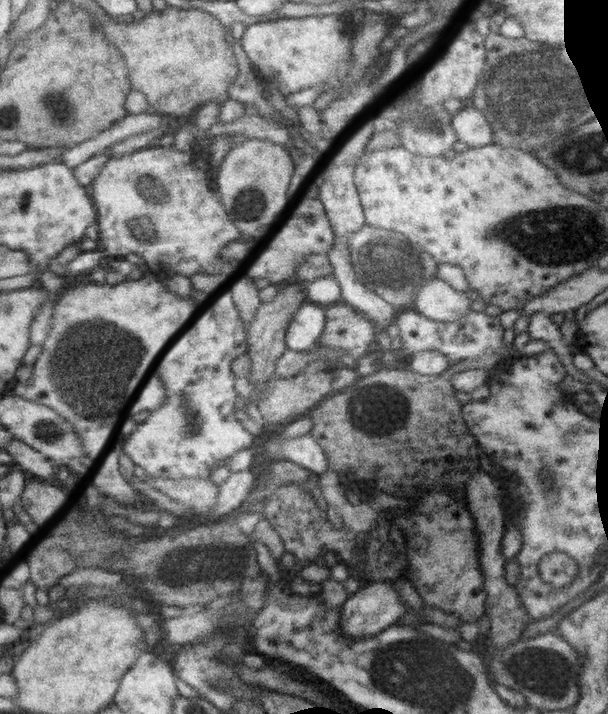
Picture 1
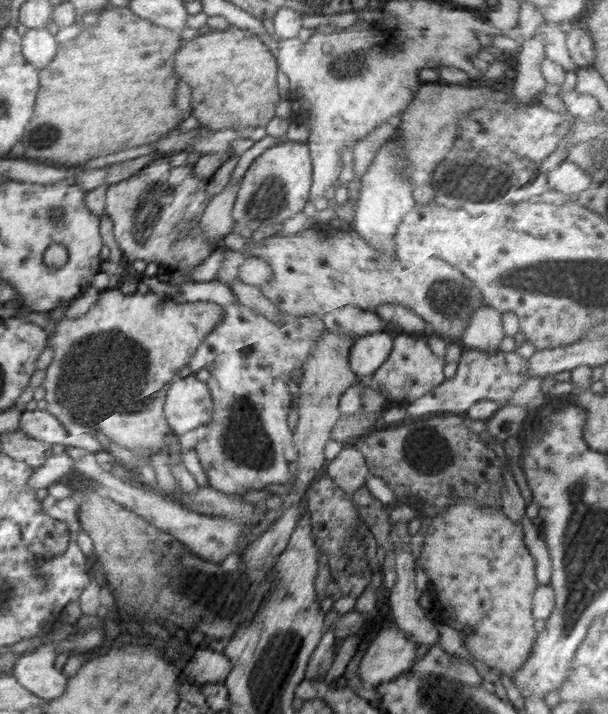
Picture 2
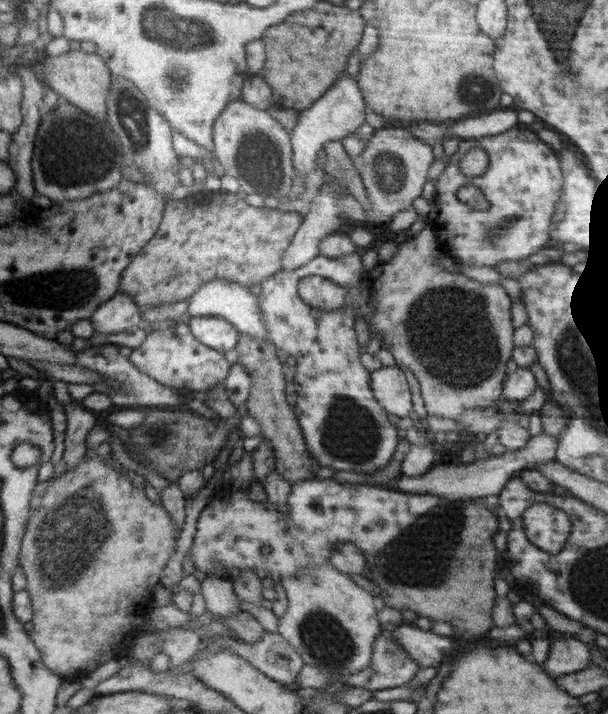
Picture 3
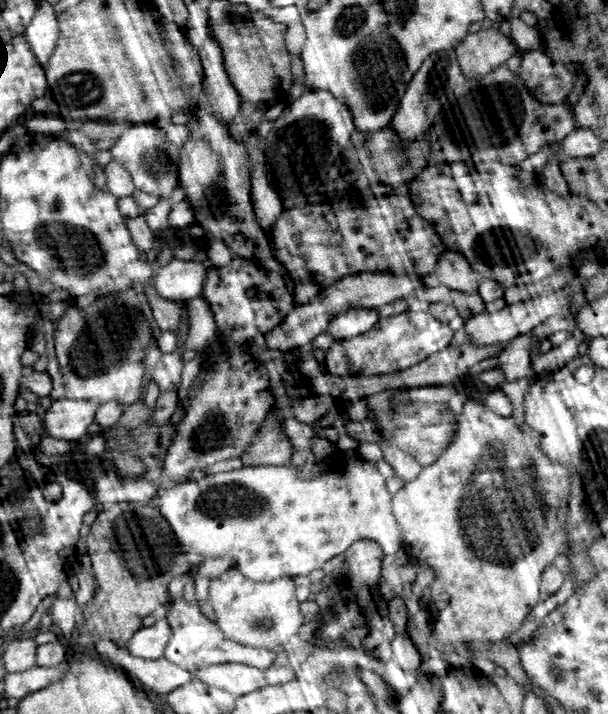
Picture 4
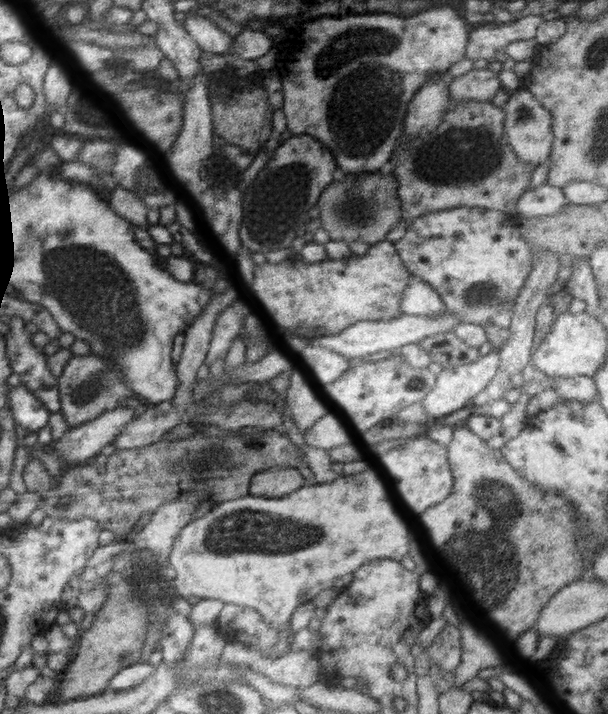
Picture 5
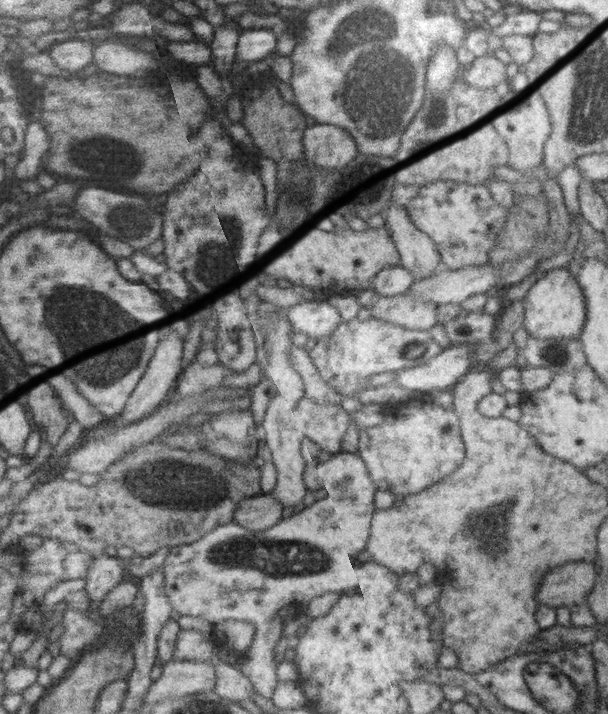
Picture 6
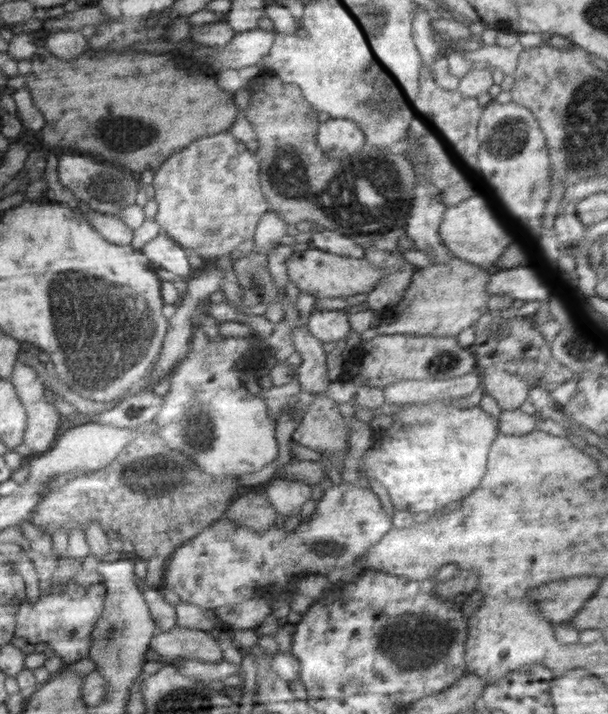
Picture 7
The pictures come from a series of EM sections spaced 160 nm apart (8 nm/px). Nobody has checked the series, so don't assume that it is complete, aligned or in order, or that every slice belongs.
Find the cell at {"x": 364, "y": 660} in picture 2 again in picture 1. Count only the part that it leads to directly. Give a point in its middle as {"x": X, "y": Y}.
{"x": 372, "y": 611}

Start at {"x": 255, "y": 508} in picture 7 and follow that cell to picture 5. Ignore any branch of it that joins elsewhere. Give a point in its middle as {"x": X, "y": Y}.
{"x": 274, "y": 482}

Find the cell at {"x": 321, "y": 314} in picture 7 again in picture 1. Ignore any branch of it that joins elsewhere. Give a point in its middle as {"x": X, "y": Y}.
{"x": 305, "y": 330}

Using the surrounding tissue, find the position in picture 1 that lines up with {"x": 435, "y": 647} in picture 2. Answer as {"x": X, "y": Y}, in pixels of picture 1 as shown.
{"x": 397, "y": 623}

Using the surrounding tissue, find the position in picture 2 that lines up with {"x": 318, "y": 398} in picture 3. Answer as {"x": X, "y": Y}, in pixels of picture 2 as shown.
{"x": 261, "y": 411}

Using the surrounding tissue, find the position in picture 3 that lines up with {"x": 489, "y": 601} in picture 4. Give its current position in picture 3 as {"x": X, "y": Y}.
{"x": 76, "y": 637}

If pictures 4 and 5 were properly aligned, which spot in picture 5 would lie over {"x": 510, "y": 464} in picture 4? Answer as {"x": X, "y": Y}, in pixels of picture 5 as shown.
{"x": 490, "y": 512}

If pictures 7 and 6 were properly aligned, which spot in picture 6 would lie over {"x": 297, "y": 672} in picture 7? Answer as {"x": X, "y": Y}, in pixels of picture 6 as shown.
{"x": 296, "y": 686}

